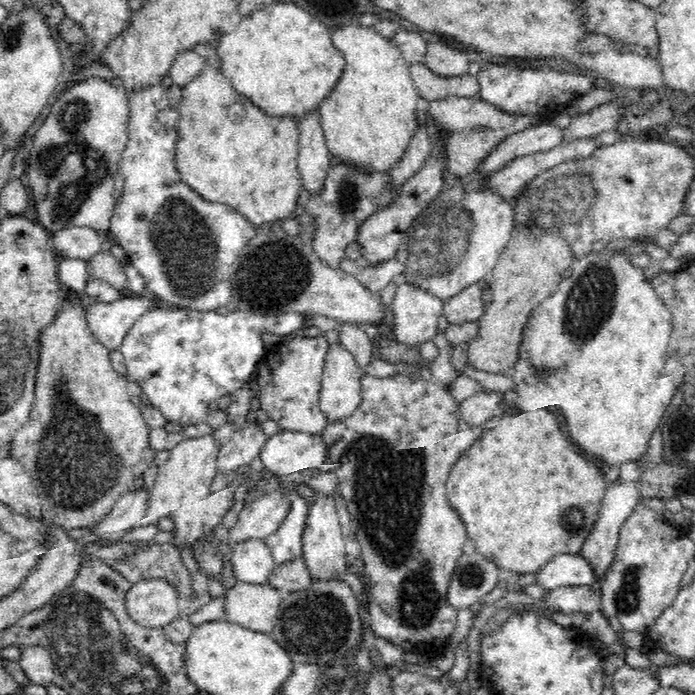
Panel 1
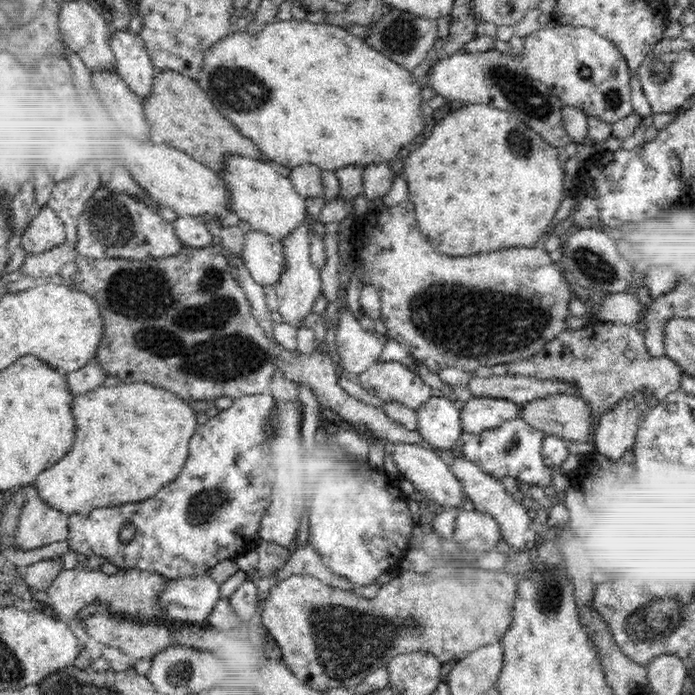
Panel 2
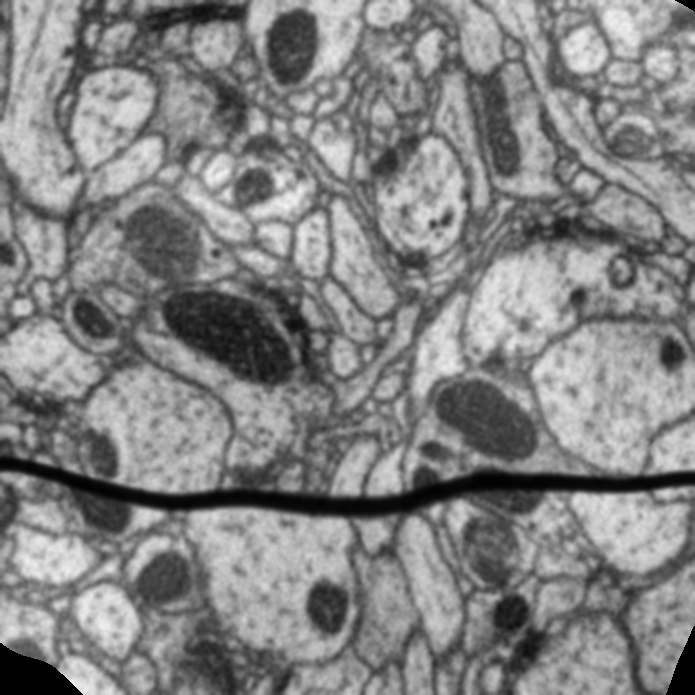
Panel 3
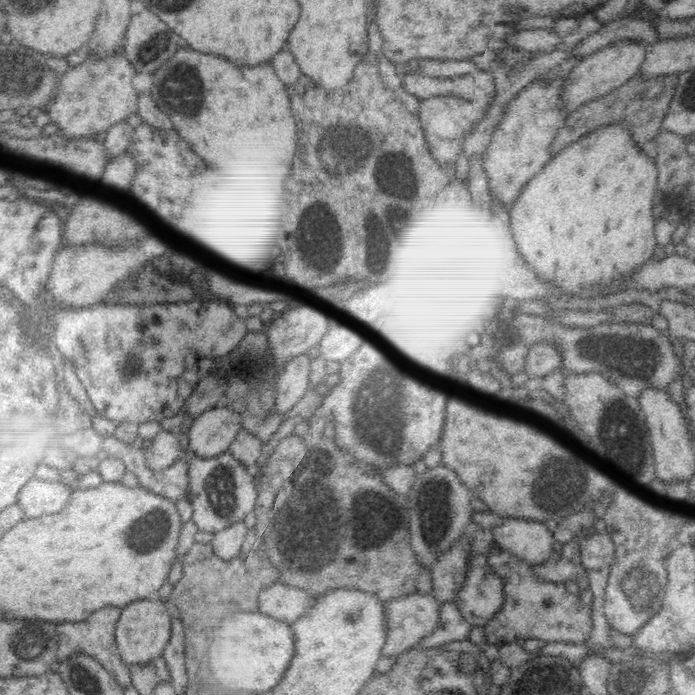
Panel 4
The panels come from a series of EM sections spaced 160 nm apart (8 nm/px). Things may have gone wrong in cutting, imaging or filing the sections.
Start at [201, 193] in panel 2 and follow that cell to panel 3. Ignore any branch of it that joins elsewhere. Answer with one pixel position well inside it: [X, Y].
[431, 584]

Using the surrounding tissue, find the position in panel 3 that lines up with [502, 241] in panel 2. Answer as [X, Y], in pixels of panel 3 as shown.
[158, 380]

